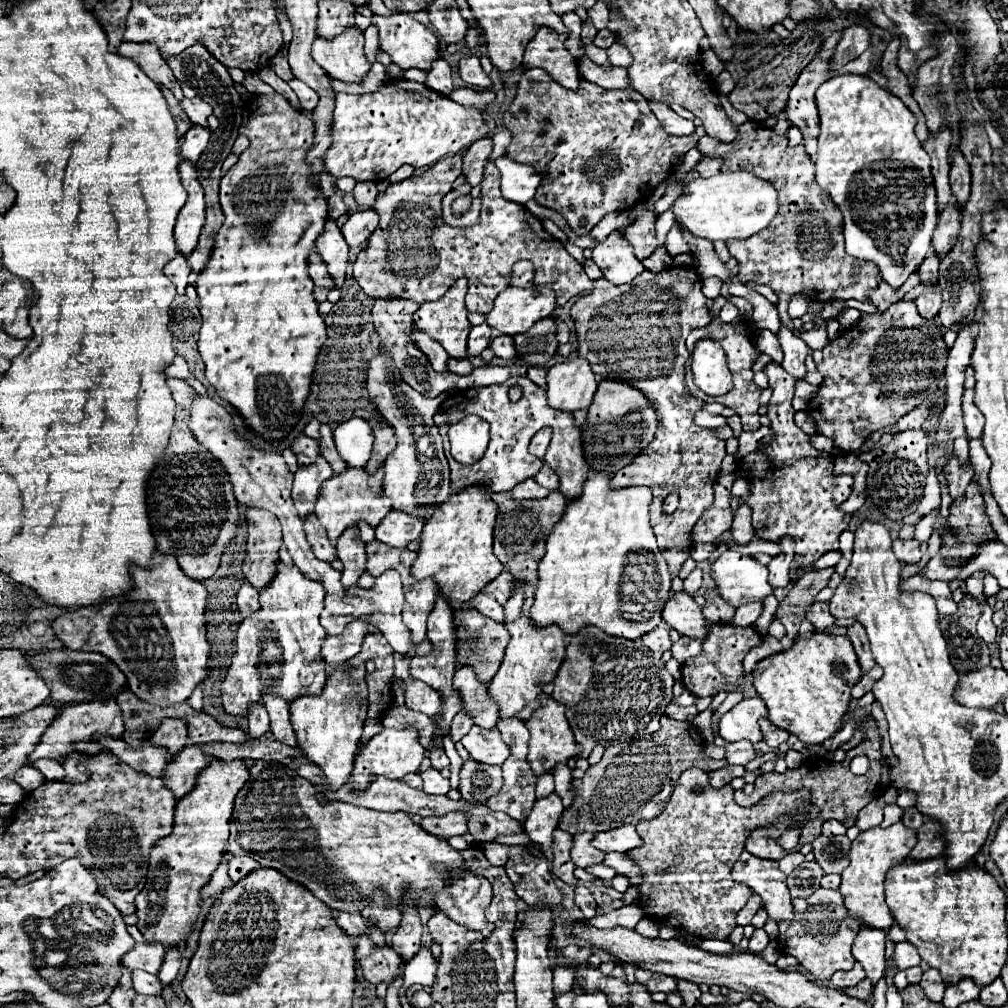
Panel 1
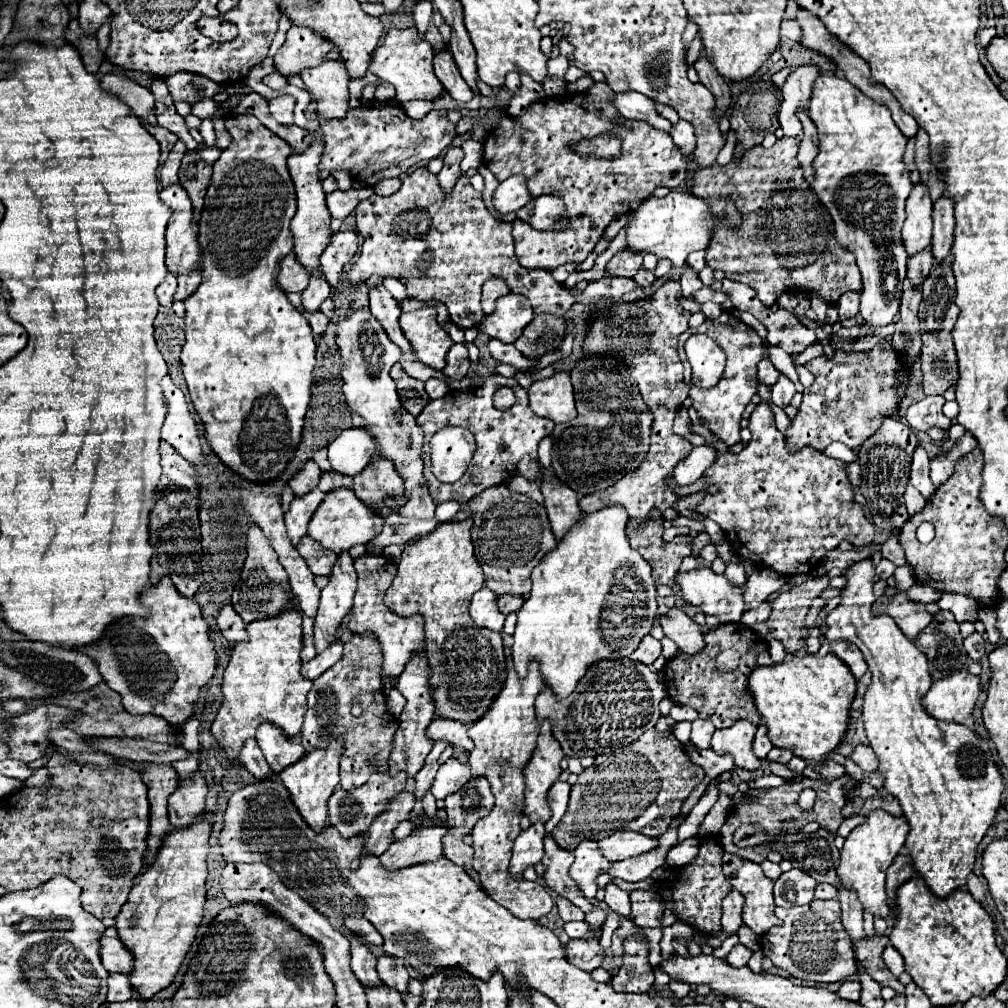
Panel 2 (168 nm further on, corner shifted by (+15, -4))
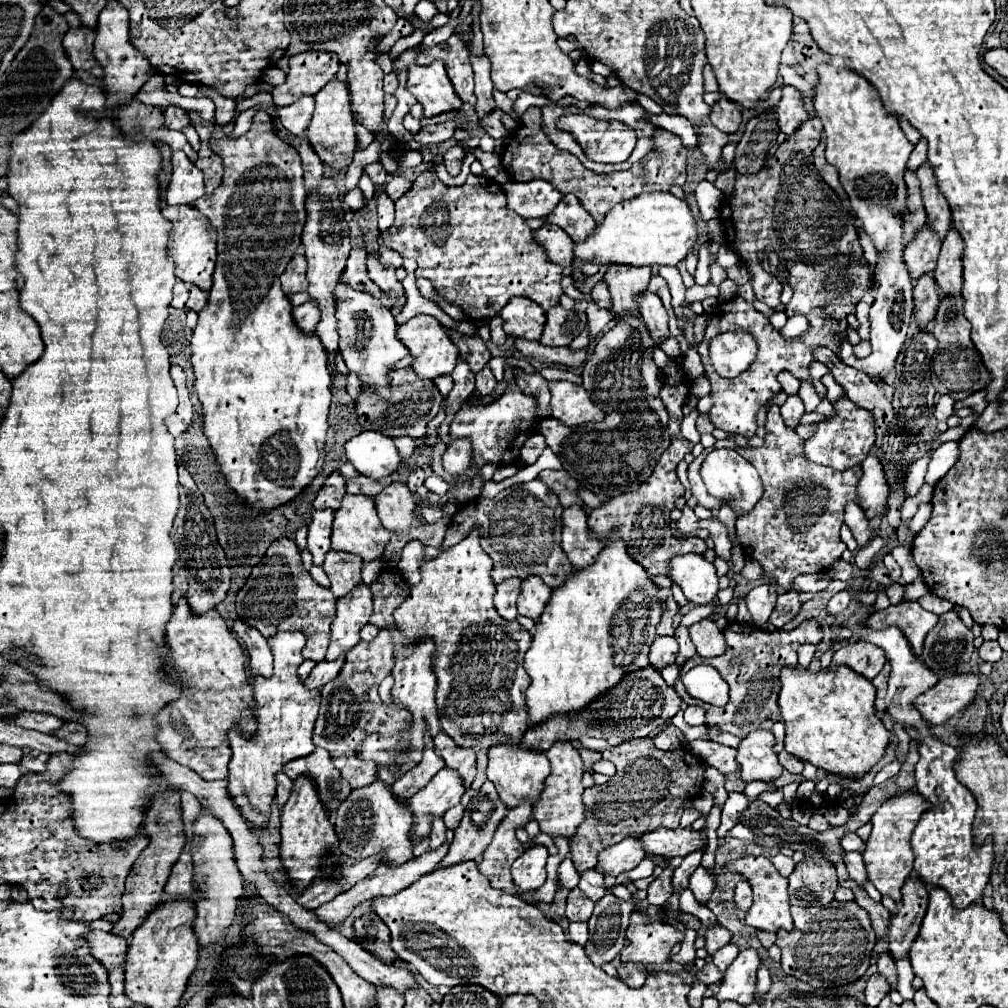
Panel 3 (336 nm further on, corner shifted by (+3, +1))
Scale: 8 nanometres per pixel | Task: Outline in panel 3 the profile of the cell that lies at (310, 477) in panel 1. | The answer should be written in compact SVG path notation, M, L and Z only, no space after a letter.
M332 509L312 513L312 523L308 527L308 551L312 553L314 565L318 565L318 567L322 567L326 553L332 549L330 547L332 519L334 519Z

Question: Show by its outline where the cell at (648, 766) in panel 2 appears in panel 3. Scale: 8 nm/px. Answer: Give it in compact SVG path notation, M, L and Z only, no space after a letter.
M638 739L616 745L602 753L604 759L616 765L616 775L604 783L584 791L586 819L572 837L570 851L578 873L598 865L600 849L618 843L624 837L640 837L648 829L676 829L680 825L682 805L692 801L704 783L704 767L698 757L680 747L674 751L660 751L652 739Z

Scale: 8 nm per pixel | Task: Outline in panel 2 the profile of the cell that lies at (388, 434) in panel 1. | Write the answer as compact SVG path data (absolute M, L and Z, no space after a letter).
M380 458L372 460L360 474L352 476L354 482L354 492L356 496L366 502L368 506L374 506L376 510L384 508L384 498L388 494L400 496L404 492L404 484L400 476L394 470L394 464Z

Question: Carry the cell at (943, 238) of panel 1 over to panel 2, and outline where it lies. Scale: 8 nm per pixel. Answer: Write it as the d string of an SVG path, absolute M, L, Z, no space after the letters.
M928 246L928 250L920 250L920 254L914 254L908 260L908 278L914 286L920 286L924 282L924 278L930 274L934 262L932 262L932 250Z

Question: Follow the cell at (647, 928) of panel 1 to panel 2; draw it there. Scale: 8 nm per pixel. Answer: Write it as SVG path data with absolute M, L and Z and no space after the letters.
M632 934L624 938L622 968L612 978L616 992L648 992L654 984L654 972L648 964L648 944L644 936Z

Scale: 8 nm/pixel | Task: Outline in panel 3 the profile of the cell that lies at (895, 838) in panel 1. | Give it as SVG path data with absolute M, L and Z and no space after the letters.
M904 791L904 793L890 797L888 801L884 801L884 805L872 815L872 835L866 841L866 849L862 853L866 871L868 871L868 879L874 883L874 887L882 895L892 897L896 903L902 899L900 889L912 873L914 853L910 847L910 835L912 835L916 823L920 821L922 813L926 813L928 809L932 809L932 803L926 801L920 793Z

